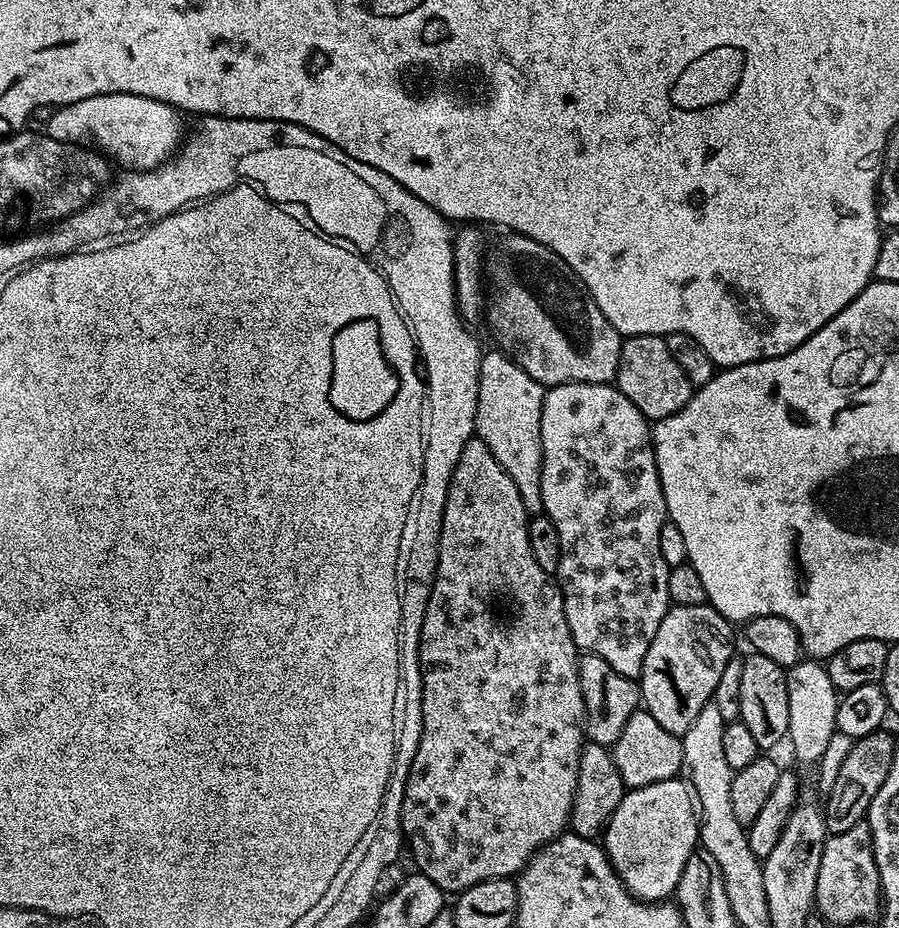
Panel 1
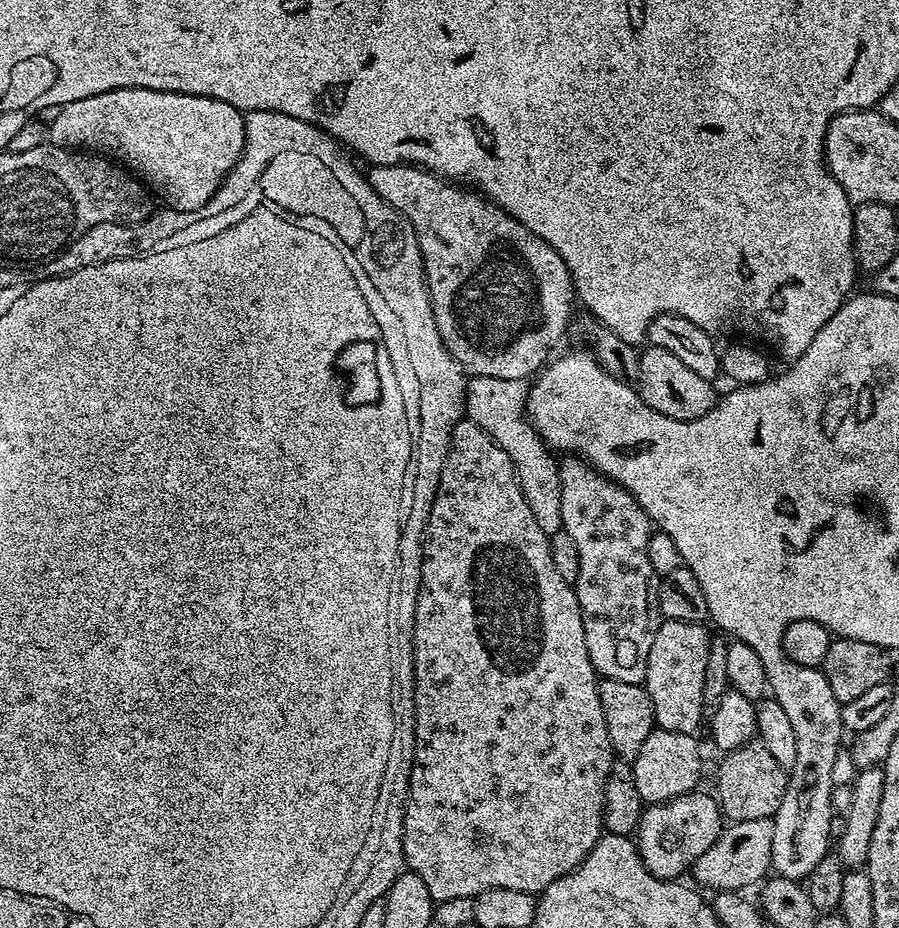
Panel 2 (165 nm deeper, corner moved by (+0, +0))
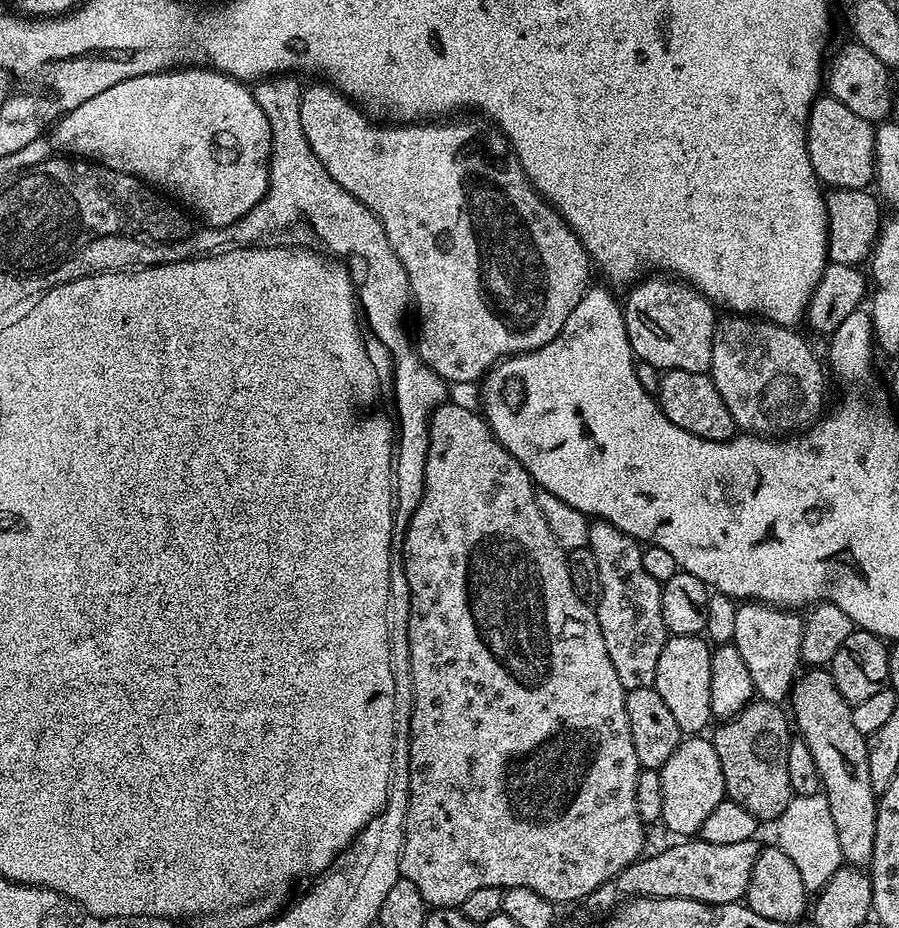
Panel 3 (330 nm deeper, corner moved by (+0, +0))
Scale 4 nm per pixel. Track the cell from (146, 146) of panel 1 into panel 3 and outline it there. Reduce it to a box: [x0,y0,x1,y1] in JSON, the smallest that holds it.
[51,66,272,228]

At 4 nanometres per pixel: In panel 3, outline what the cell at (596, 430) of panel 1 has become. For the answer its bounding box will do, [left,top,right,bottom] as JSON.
[588,518,670,690]

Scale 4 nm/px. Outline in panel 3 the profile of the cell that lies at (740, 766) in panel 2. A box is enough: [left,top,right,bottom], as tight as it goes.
[710,699,793,822]

